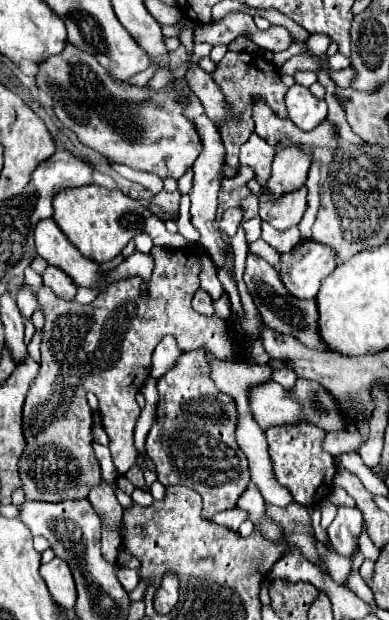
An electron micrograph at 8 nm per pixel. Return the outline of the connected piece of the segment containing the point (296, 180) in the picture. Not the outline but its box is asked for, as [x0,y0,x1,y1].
[247,147,311,197]

